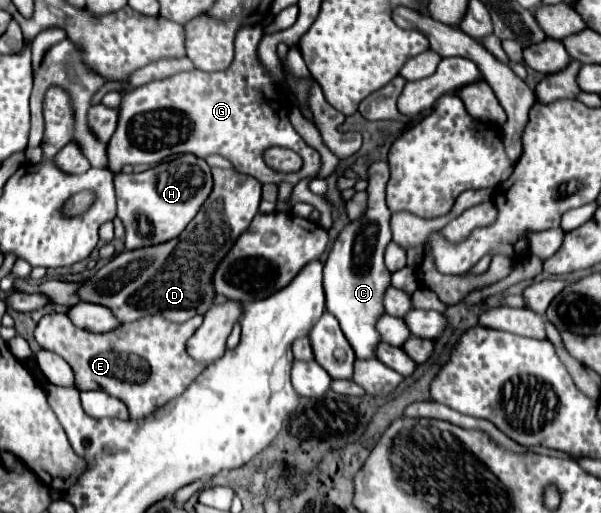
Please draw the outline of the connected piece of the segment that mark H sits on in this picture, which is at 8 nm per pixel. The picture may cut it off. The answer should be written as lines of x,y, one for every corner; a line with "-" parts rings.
180,155
172,161
162,161
160,165
142,173
116,173
114,187
118,199
118,217
126,225
126,251
176,239
212,193
212,183
208,163
196,155

